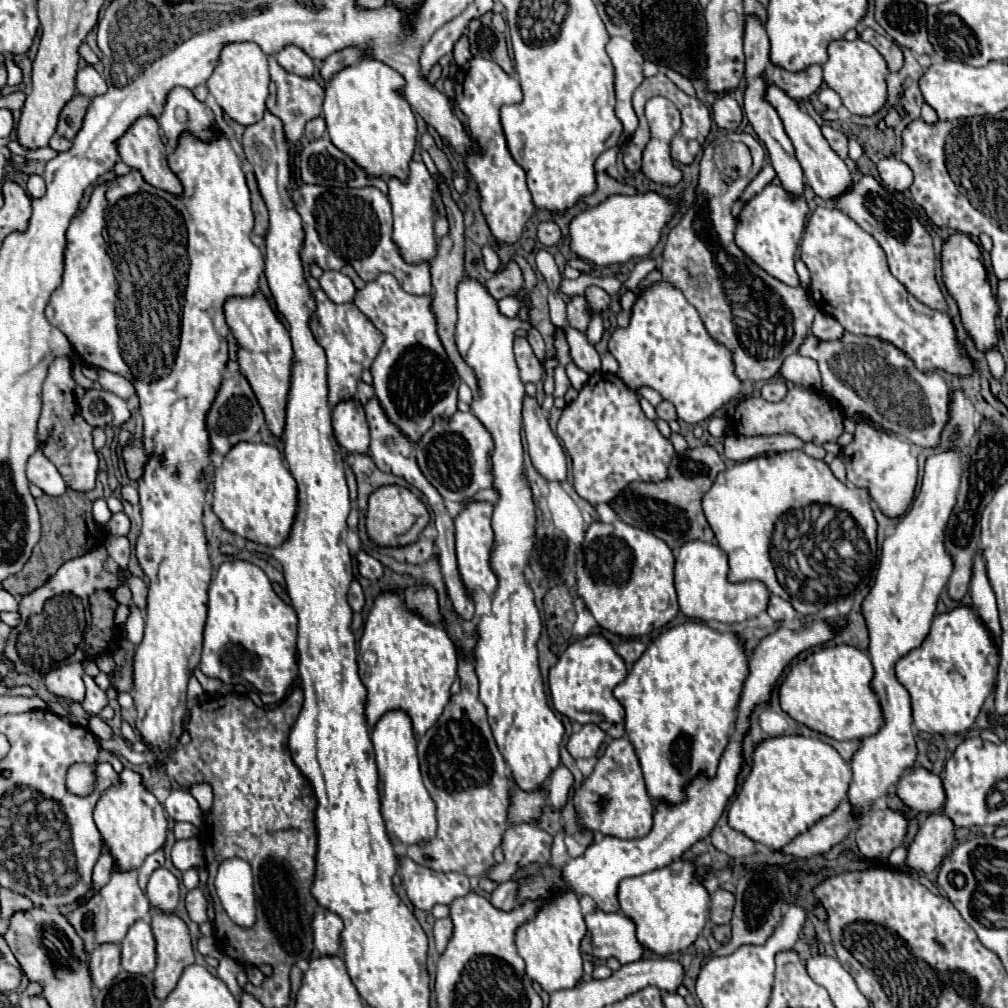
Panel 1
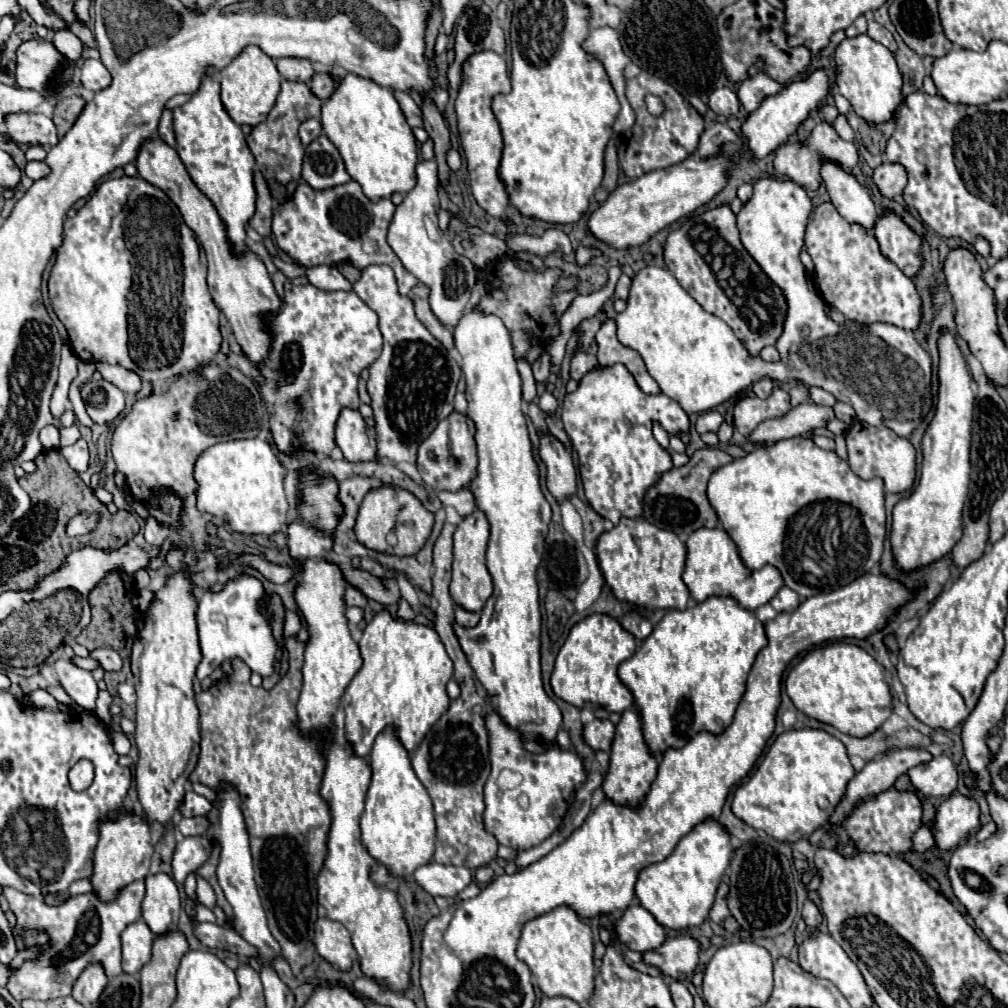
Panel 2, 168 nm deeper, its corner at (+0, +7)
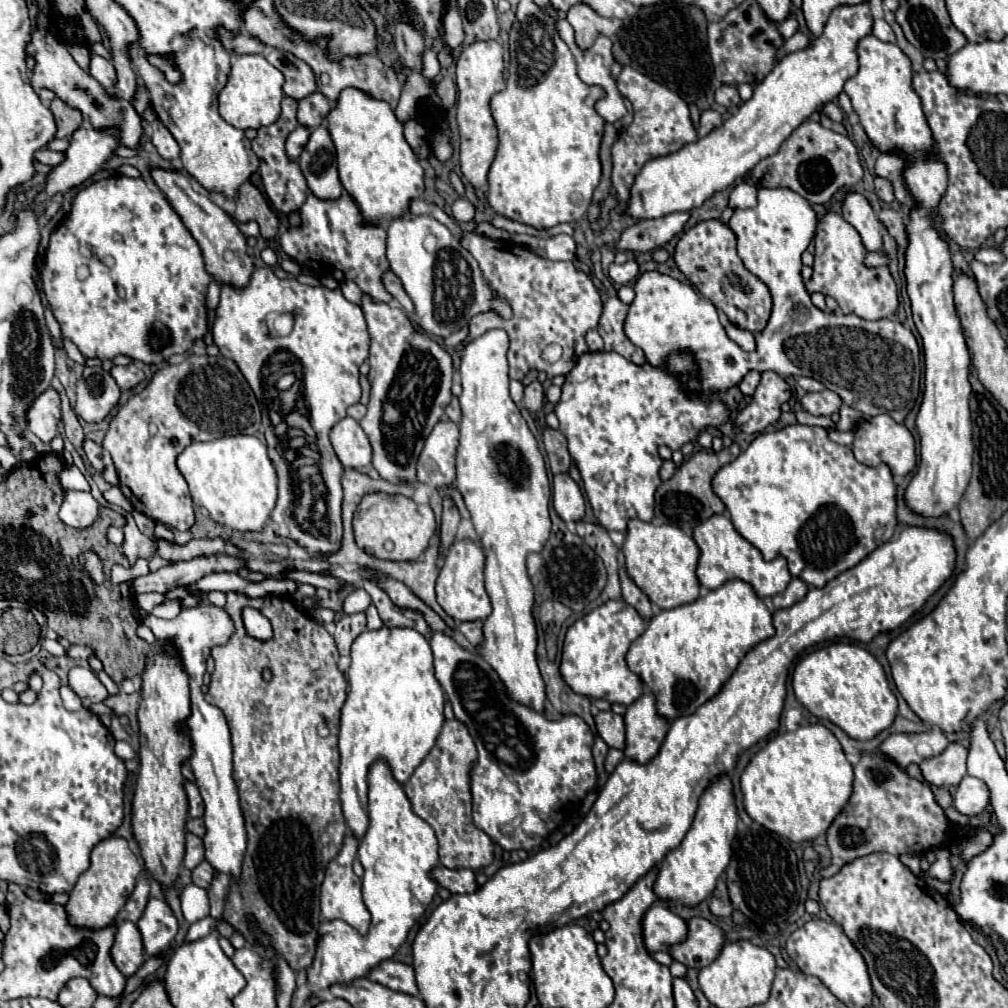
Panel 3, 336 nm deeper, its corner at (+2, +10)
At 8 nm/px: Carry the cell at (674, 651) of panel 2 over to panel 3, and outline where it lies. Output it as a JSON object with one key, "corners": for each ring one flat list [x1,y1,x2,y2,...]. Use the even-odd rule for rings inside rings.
{"corners":[[740,579,726,581,722,587,704,593,692,603,666,609,652,617,646,631,630,645,626,663,632,673,636,673,644,687,652,689,656,697,658,715,664,719,678,719,694,713,702,703,720,693,722,685,732,677,742,657,760,641,766,641,774,635,772,615,766,609,764,601,754,595,752,587]]}

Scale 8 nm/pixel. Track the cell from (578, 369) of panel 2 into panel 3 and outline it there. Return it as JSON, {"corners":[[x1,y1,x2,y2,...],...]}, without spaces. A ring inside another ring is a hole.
{"corners":[[466,233,460,243,478,261,482,277,486,277,490,289,500,299,506,299,512,309,510,319,498,317,498,313,494,311,474,315,470,319,470,333,466,341,494,327,504,329,510,337,510,379,522,379,532,367,546,371,550,379,556,375,568,375,570,369,574,369,578,357,582,353,588,353,584,335,588,329,594,329,598,325,602,313,602,299,592,279,586,273,578,271,572,261,548,261,522,245,514,245,512,241,494,241,476,233],[552,343,564,349,560,361,556,363,542,359,542,351]]}

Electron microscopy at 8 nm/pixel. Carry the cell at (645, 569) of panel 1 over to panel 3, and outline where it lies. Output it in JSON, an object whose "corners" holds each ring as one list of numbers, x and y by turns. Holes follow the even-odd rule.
{"corners":[[634,519,628,523,622,555,624,555,624,569,630,575,630,579,660,609,672,609,698,599,700,583,694,573,698,563,698,547,694,539,686,535,682,529,661,523,658,519,650,523]]}

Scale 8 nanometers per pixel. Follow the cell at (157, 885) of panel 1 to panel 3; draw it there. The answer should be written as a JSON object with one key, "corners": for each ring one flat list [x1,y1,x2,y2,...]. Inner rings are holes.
{"corners":[[162,897,148,899,146,909,136,925,142,933,146,955,158,955,160,951,164,951,178,933,178,921,168,901]]}

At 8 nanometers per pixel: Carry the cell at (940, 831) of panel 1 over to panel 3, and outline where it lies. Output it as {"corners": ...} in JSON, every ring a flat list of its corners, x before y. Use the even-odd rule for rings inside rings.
{"corners":[[964,777,954,793,954,809,962,815,974,817,988,807,988,789,976,777]]}

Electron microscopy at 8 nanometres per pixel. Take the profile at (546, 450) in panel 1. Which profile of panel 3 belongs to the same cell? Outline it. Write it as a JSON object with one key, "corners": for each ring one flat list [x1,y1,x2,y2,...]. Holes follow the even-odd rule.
{"corners":[[556,473,552,479,552,503,564,521,584,517,584,497,578,483,568,473]]}

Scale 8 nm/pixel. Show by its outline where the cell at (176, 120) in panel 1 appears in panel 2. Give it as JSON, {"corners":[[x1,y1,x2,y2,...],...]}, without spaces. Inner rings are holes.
{"corners":[[164,110,160,116,160,124,158,124,158,136,162,142,166,142,168,146,174,146,174,132,172,132,172,112]]}

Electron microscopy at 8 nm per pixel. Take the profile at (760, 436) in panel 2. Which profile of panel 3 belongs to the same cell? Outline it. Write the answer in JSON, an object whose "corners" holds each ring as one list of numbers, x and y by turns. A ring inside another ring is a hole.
{"corners":[[820,391,820,393,806,393,802,397,802,409,812,415,832,415,840,409,842,399,834,391]]}

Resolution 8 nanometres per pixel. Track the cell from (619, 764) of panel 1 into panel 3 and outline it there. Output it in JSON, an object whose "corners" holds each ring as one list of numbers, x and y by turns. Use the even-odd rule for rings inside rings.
{"corners":[[642,693,638,701,628,705,624,713,624,725,624,757,634,757,634,761,650,761,650,757,658,753,670,723,656,713,654,695]]}

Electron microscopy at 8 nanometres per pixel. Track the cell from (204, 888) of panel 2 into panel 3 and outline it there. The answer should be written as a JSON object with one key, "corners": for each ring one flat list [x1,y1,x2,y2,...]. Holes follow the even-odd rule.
{"corners":[[202,861,194,871,192,871,192,883,202,887,202,889,210,889,210,883,214,879,214,869,208,861]]}

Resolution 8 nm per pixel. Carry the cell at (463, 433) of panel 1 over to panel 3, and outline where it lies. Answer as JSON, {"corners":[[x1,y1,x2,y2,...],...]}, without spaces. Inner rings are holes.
{"corners":[[450,419,438,421,426,439,426,445,418,457,418,481,430,487,452,485,454,457,458,447,458,425]]}

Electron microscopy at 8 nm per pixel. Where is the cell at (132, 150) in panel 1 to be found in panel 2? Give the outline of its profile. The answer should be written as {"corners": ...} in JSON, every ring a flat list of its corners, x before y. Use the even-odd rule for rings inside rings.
{"corners":[[160,138,148,140,144,148,140,148,140,156,136,158,138,174,166,192,166,196,178,206,184,222,196,234,198,242,206,250,208,256,208,288,216,302,216,306,226,314,236,342,244,348,250,362,260,362,268,356,268,332,260,328,260,312,276,312,280,308,280,298,272,286,272,280,266,272,264,262,250,250,242,252,240,256,232,252,232,244,228,240,226,226,218,216,214,204,198,190,198,186,188,176,180,156,174,148,164,144]]}

